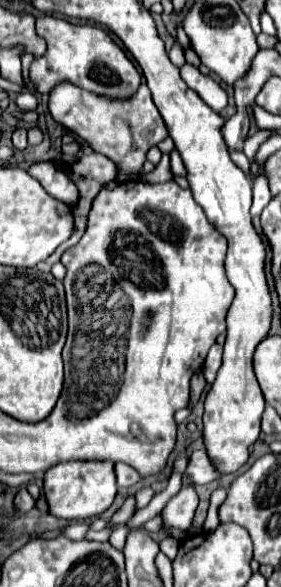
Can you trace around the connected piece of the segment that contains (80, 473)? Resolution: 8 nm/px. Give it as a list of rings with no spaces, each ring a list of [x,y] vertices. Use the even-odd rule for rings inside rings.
[[[67,461],[57,463],[45,473],[43,491],[49,503],[49,511],[63,519],[87,519],[101,515],[115,499],[115,463],[113,461]]]

